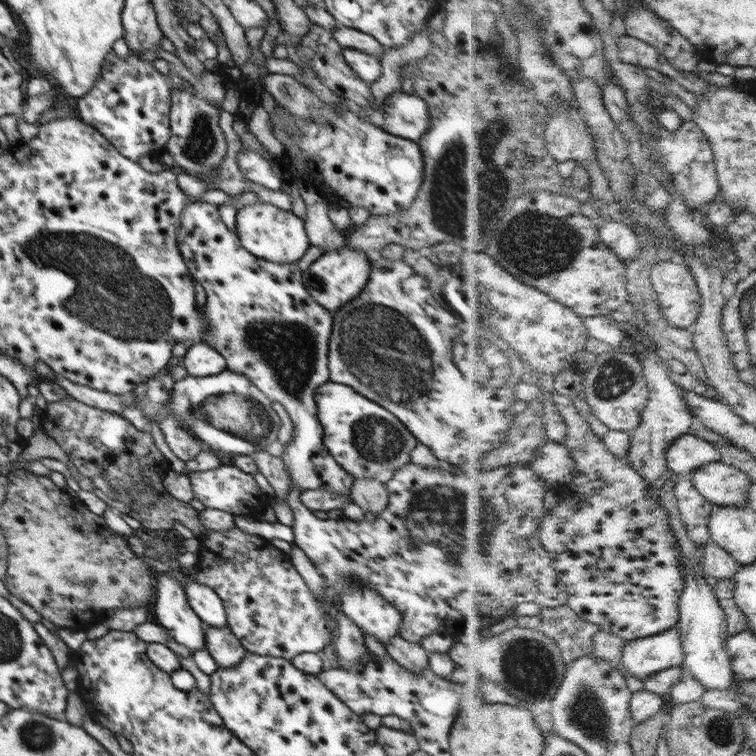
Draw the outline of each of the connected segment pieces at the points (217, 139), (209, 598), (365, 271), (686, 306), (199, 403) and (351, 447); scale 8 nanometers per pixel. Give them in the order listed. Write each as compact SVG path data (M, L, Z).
M172 89L171 112L169 115L170 135L166 151L176 165L186 173L197 175L201 179L217 176L217 169L226 156L226 139L219 126L220 112L202 99L199 94L188 93L184 89Z
M193 577L181 578L188 605L192 610L211 627L226 627L227 616L222 600L212 592L210 588L206 588L205 584L200 584Z
M347 242L338 250L325 252L310 265L309 270L302 272L303 283L310 296L333 314L342 304L350 302L364 290L372 270L371 259L363 250L354 248Z
M670 259L657 264L651 277L669 323L693 329L701 317L704 298L691 267Z
M226 368L212 376L190 376L176 380L169 398L168 409L171 415L186 426L190 433L222 459L227 460L232 456L252 455L258 449L264 449L265 443L278 438L281 420L271 407L273 400L266 396L247 376L238 374Z
M328 381L315 394L317 417L323 426L324 444L335 461L355 478L376 478L388 482L397 470L410 462L416 438L396 416L382 406L354 392L350 386Z

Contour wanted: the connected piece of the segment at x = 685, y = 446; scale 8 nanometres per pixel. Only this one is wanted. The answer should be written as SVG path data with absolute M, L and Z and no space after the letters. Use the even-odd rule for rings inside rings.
M690 432L679 438L669 452L669 467L679 476L691 476L709 462L723 460L716 444Z

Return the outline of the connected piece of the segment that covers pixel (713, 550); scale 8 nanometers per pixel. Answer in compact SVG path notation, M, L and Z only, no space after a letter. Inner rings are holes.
M712 541L703 549L705 551L703 566L706 576L715 577L721 581L735 578L738 575L742 564L728 550L722 548L720 544Z

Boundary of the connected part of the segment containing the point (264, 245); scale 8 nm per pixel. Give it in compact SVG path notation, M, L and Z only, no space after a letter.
M257 201L237 211L237 235L241 245L258 258L288 264L297 262L310 246L305 219L292 211L285 211L270 203Z

